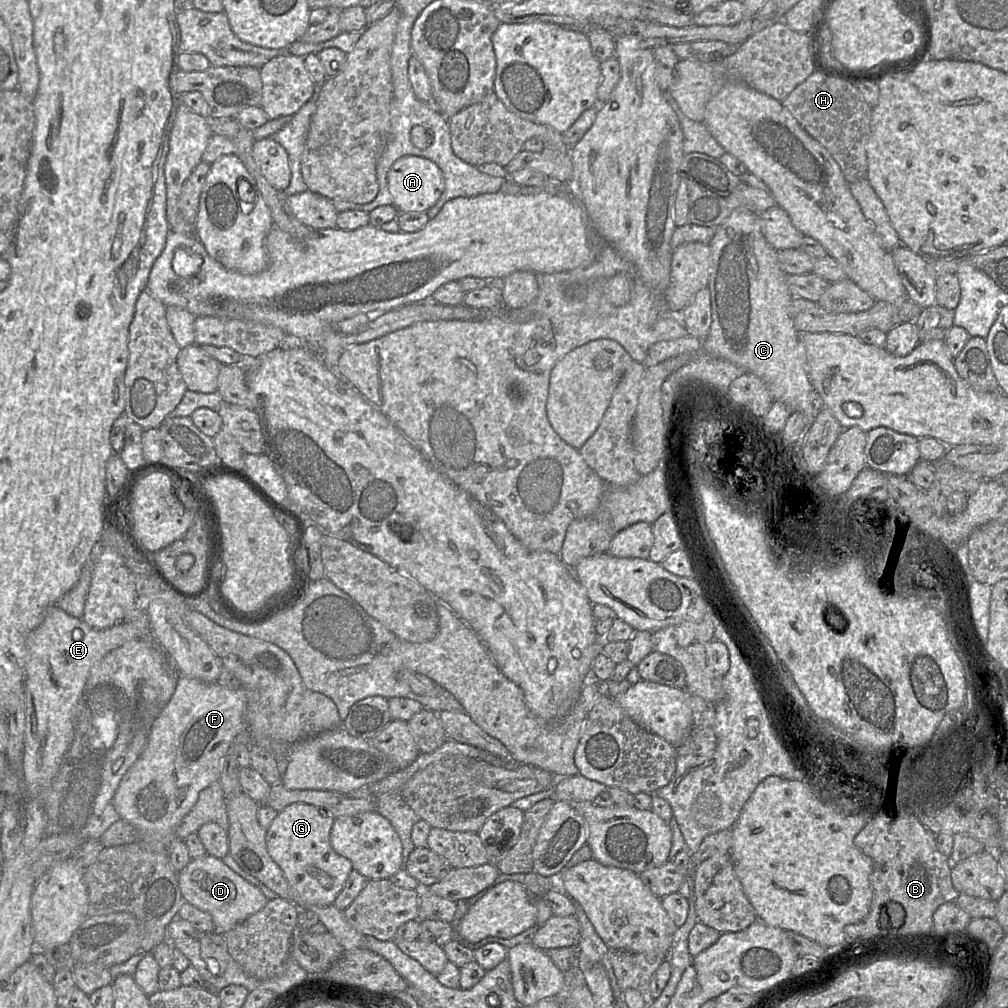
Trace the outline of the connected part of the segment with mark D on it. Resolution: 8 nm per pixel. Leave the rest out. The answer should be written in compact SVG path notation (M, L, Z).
M209 854L191 859L188 865L177 873L177 878L183 901L209 913L215 925L215 932L220 934L228 932L260 911L268 902L259 888L235 873L221 859Z

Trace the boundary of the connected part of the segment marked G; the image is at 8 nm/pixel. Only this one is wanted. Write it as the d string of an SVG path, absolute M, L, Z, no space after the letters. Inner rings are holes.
M297 802L280 811L266 830L267 851L292 889L290 902L299 909L332 905L353 869L350 860L331 847L330 833L334 820L323 808Z

